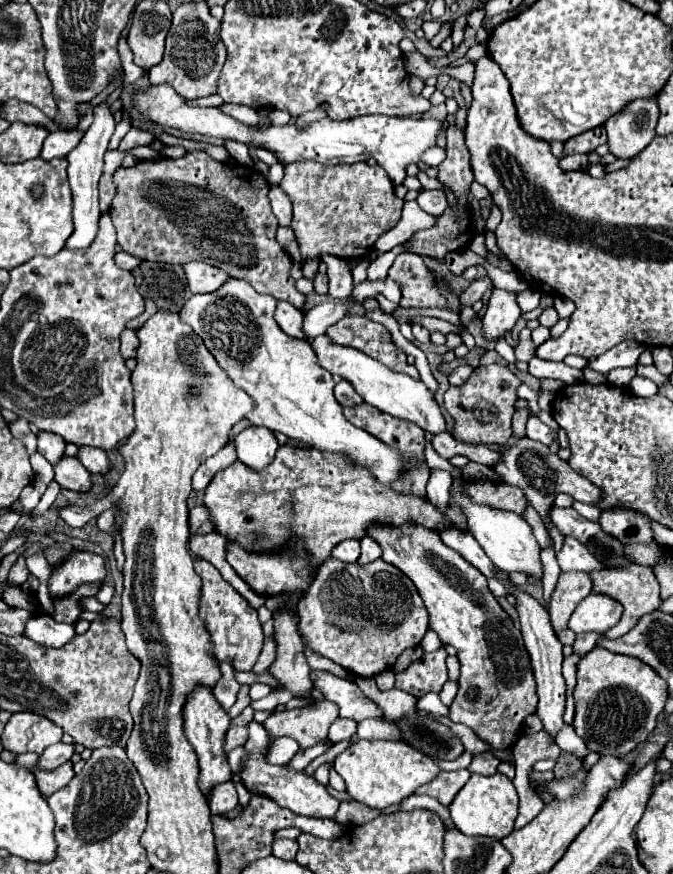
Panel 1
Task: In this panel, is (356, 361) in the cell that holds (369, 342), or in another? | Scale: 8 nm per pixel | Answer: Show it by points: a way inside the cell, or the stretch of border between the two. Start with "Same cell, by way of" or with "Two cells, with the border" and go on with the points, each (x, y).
Two cells, with the border (325, 335), (326, 338), (329, 338), (330, 342), (338, 344), (338, 346), (347, 346), (361, 350), (366, 356), (381, 362), (390, 370), (412, 377)

